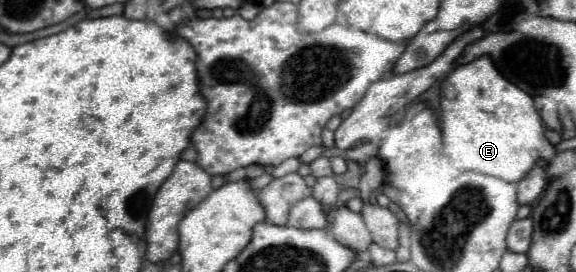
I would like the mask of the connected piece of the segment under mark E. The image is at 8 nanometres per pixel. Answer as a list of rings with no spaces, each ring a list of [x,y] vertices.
[[[487,55],[467,65],[457,65],[453,73],[441,83],[441,131],[445,155],[463,171],[477,171],[495,175],[503,181],[517,183],[537,165],[539,159],[551,161],[555,157],[555,145],[545,137],[545,125],[535,109],[535,97],[527,95],[517,85],[509,83],[491,63]]]

